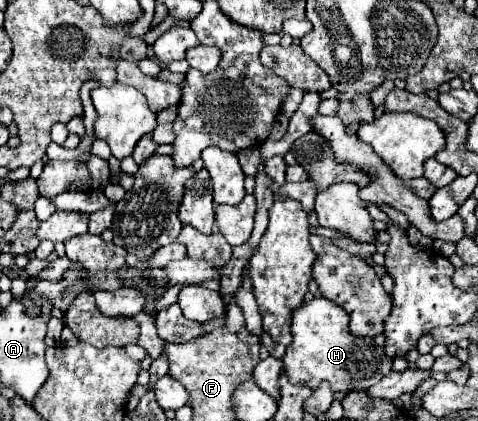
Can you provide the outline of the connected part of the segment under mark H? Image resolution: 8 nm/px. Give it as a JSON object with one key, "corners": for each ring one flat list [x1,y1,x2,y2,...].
{"corners":[[322,296,304,302,292,312,292,344,286,348,282,360,284,360,284,370,288,378,292,378,292,382,306,382,310,388,316,388,322,380,328,380,334,392,366,390,368,386,380,382,380,378,384,378,392,370,392,358,384,352,384,346,378,346,370,336,352,336,348,332,348,314,342,310,342,306]]}

